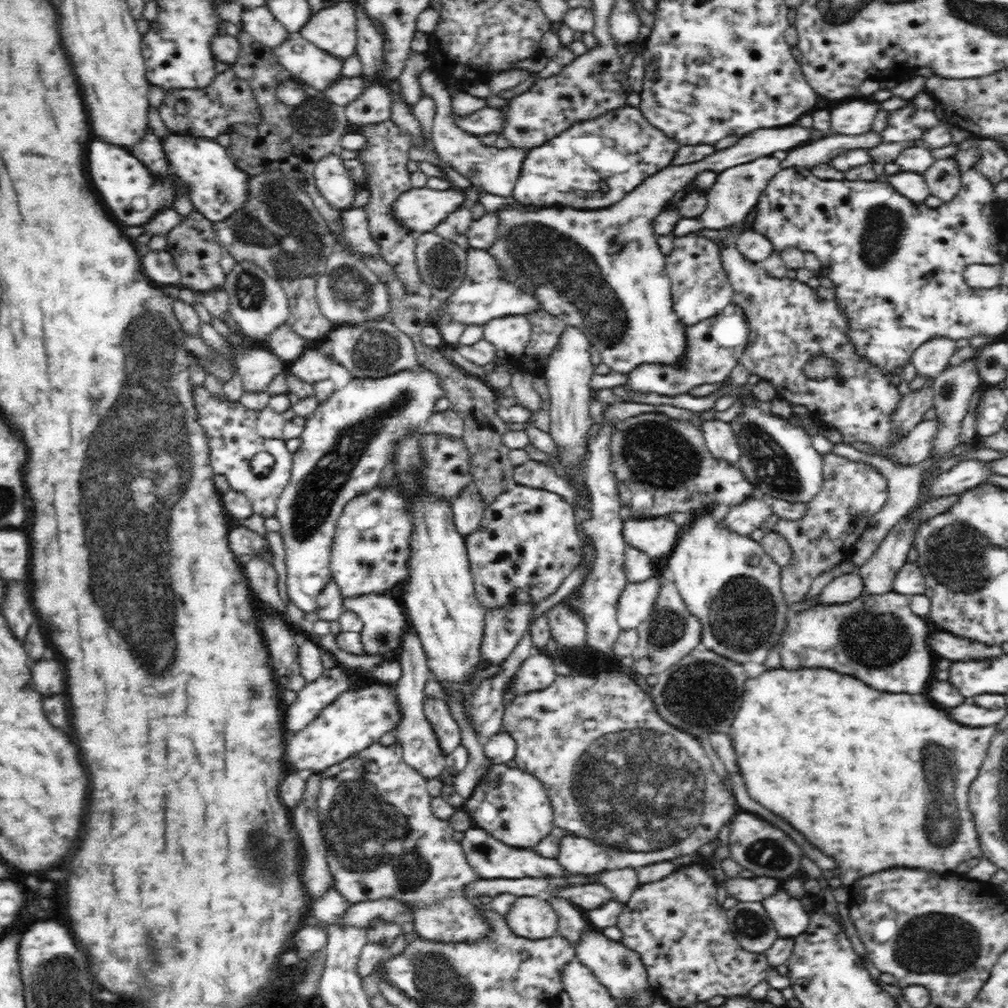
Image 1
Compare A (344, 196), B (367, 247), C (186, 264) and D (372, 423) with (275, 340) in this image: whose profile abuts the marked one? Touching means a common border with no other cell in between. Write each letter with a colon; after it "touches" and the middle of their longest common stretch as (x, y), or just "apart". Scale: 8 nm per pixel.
A: apart
B: apart
C: apart
D: apart

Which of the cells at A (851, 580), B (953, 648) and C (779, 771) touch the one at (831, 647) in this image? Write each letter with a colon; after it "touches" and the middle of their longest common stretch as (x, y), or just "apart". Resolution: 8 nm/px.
A: touches (840, 602)
B: touches (930, 645)
C: touches (853, 677)

